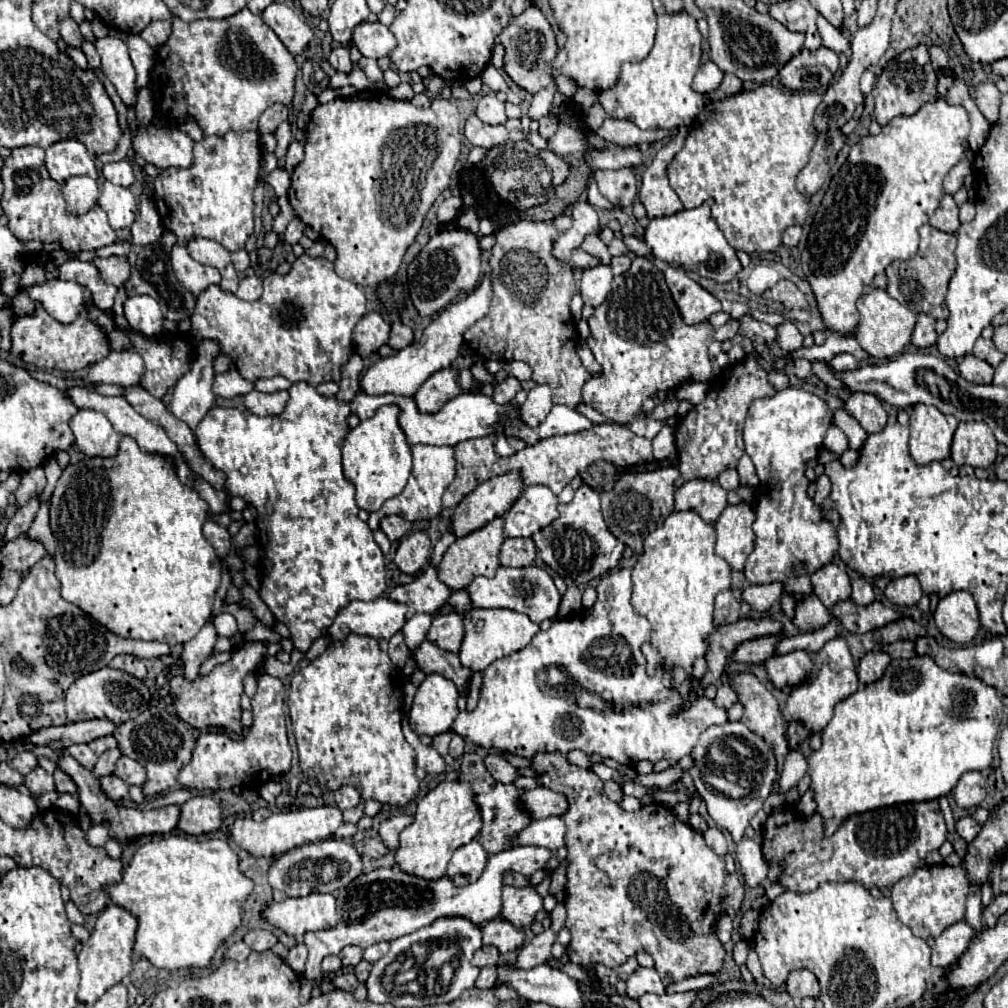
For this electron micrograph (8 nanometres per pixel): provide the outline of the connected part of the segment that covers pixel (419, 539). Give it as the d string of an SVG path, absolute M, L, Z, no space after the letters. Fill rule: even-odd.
M416 530L400 540L394 562L398 570L404 574L418 574L428 562L428 554L430 554L430 536L422 530Z

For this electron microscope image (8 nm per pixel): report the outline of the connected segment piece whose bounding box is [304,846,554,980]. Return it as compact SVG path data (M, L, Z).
M516 846L506 852L492 854L482 876L468 886L454 886L448 876L440 880L422 880L402 872L398 866L394 868L376 868L352 880L346 888L338 892L338 924L330 930L316 930L304 934L304 944L308 948L308 962L304 968L304 978L320 980L322 970L320 962L328 954L340 954L346 944L354 944L360 948L368 948L376 942L390 942L404 934L412 934L422 926L432 924L444 916L466 916L474 924L484 924L496 918L502 912L502 876L506 870L514 870L532 876L536 870L544 868L548 860L554 856L554 850L538 848L538 846Z

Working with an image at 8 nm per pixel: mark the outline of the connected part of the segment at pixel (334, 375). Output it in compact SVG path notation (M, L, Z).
M300 256L298 262L292 264L288 274L270 274L266 276L266 286L262 298L254 302L246 302L236 298L230 292L224 292L220 286L210 286L196 298L196 308L192 316L192 334L198 340L216 340L220 352L230 356L236 370L244 380L272 378L284 376L290 382L304 380L312 386L320 382L340 382L340 368L350 360L352 346L352 328L366 314L366 298L364 292L352 282L344 280L334 272L334 264L326 258L310 258Z

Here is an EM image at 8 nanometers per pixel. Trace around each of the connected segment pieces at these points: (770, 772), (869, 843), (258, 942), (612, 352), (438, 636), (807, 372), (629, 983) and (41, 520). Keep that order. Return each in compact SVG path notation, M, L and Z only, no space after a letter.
M726 722L724 726L710 726L702 732L698 744L692 750L694 758L694 784L698 794L708 806L712 820L730 832L738 844L744 830L750 826L752 816L762 808L776 780L776 758L768 744L748 730L742 722Z
M938 800L930 802L918 802L918 804L896 804L886 806L862 814L850 816L830 838L824 836L824 822L818 812L814 812L808 820L802 820L796 816L796 808L792 806L778 806L772 810L772 814L766 818L762 826L762 852L770 866L782 866L782 874L778 878L780 886L784 890L792 892L812 892L818 888L820 882L858 882L866 890L872 886L876 888L892 888L902 876L908 876L916 870L918 862L926 858L928 852L938 850L946 840L946 822L938 808Z
M252 930L252 932L248 932L248 934L244 936L244 942L246 942L252 950L262 952L262 950L272 948L272 946L278 942L278 938L276 938L270 930Z
M636 256L632 260L632 266L626 274L614 278L612 290L606 296L606 300L594 310L594 314L588 318L590 336L588 346L602 366L602 376L593 377L584 384L582 388L582 400L584 404L596 408L600 414L608 418L610 424L628 426L634 434L654 438L660 428L664 426L663 421L647 417L642 408L642 402L656 394L658 390L676 390L686 380L698 380L708 382L714 376L712 362L708 358L708 346L714 340L714 328L708 320L698 324L686 324L678 312L678 306L672 300L672 294L664 282L664 274L648 260Z
M452 612L452 614L446 614L446 616L432 618L432 626L430 626L426 638L432 644L436 644L438 648L458 654L460 642L464 638L464 624L462 624L460 614Z
M796 358L792 362L792 372L798 376L798 378L808 378L812 376L812 362L804 360L804 358Z
M638 968L636 974L632 974L626 980L626 996L632 1000L638 1000L642 994L664 994L664 984L654 968Z
M42 502L40 504L40 510L36 514L36 520L30 526L28 534L30 534L30 538L34 538L34 540L38 540L38 542L42 542L46 546L49 556L54 556L56 542L55 538L52 538L52 530L50 530L50 524L48 524L48 502Z

